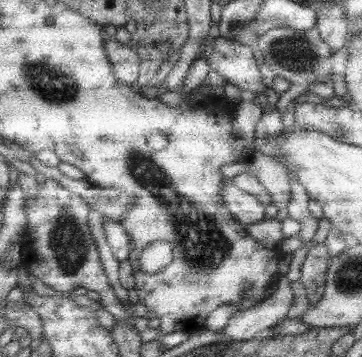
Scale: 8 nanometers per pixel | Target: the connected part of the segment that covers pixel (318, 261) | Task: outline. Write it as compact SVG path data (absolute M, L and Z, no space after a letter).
M324 243L314 244L307 252L301 267L300 282L306 289L310 304L316 304L324 294L325 276L329 261L329 252Z

